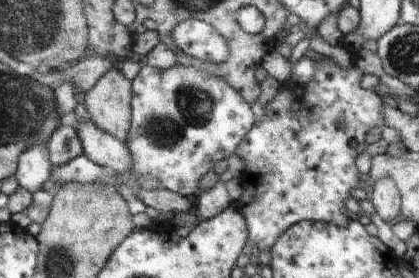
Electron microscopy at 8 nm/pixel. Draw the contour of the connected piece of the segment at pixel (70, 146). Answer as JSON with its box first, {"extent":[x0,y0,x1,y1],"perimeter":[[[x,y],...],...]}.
{"extent":[46,125,84,165],"perimeter":[[[60,125],[46,143],[50,151],[51,165],[62,165],[84,154],[82,143],[78,139],[78,131],[71,126]]]}

